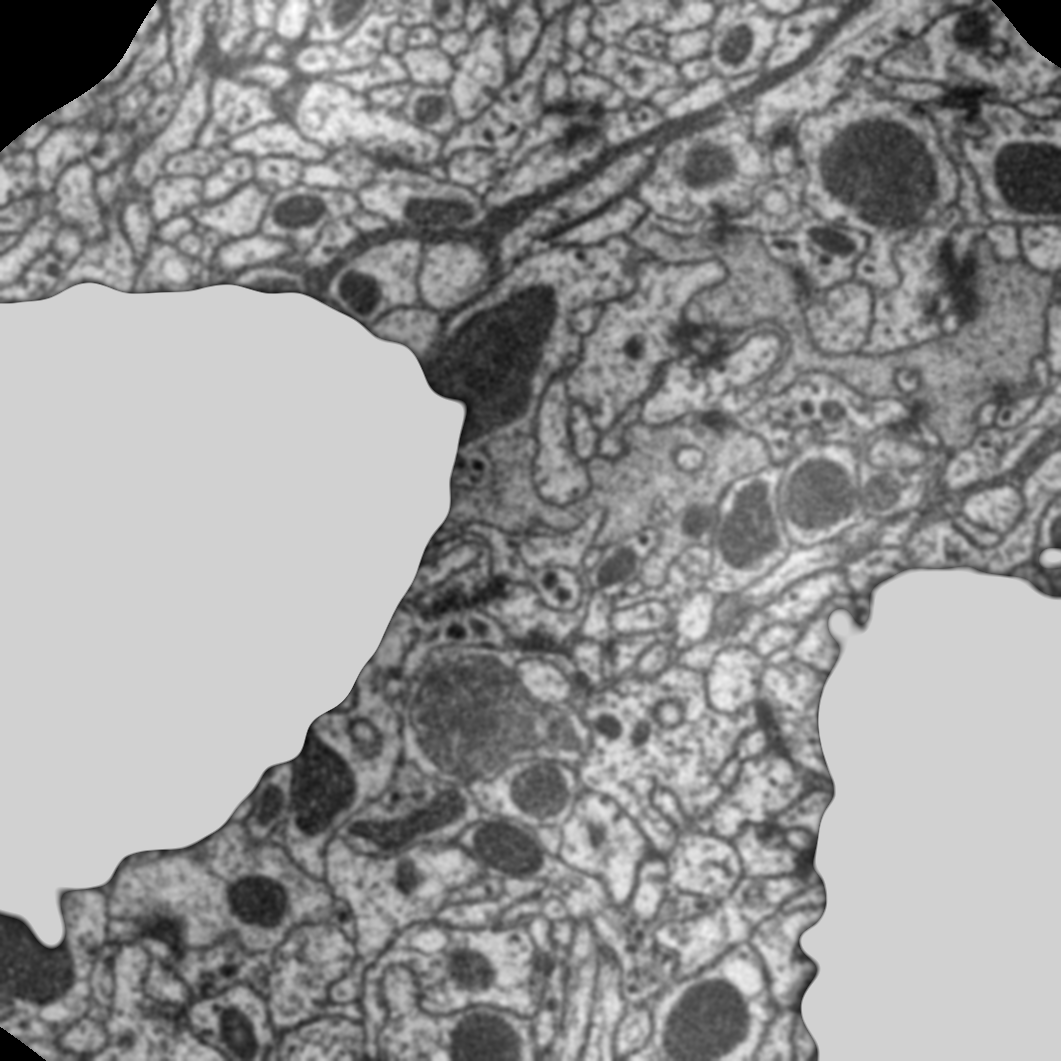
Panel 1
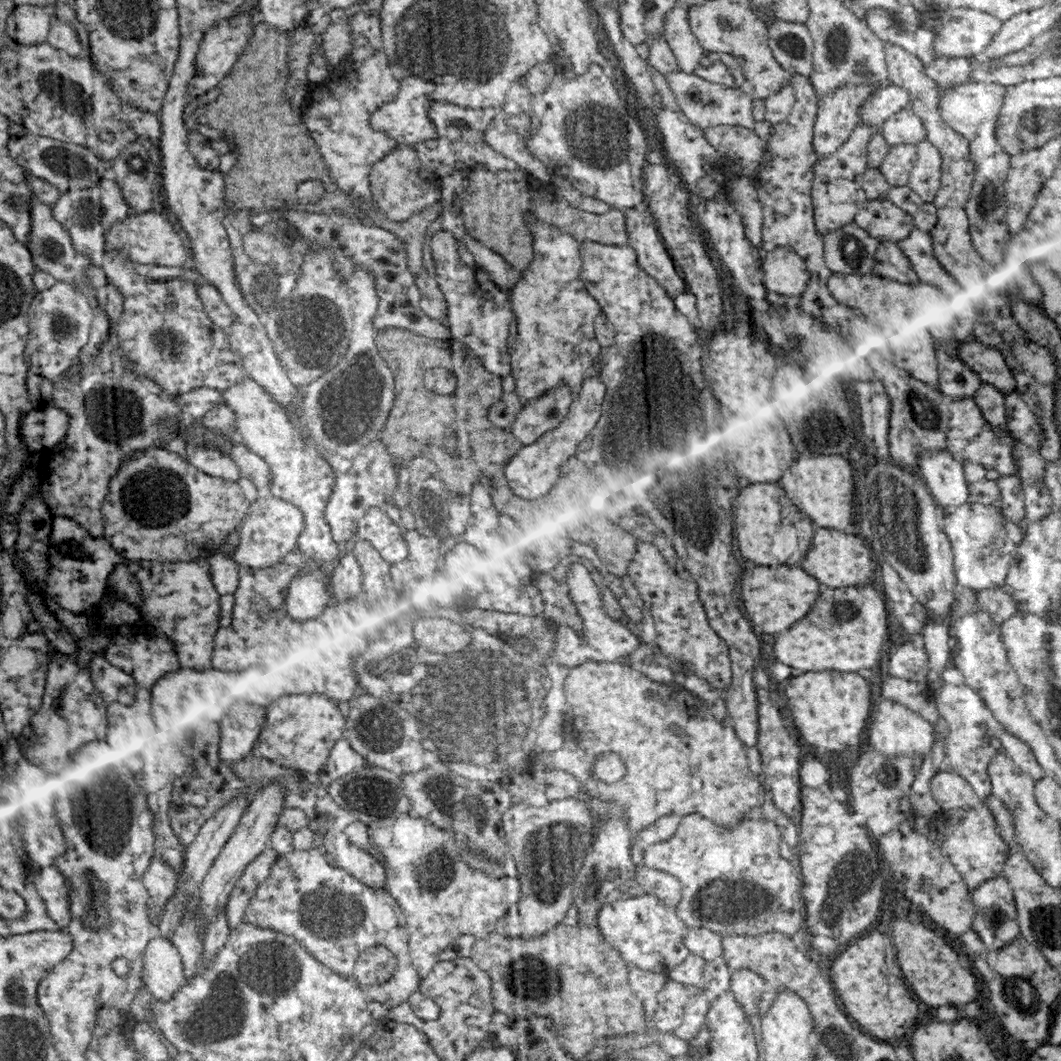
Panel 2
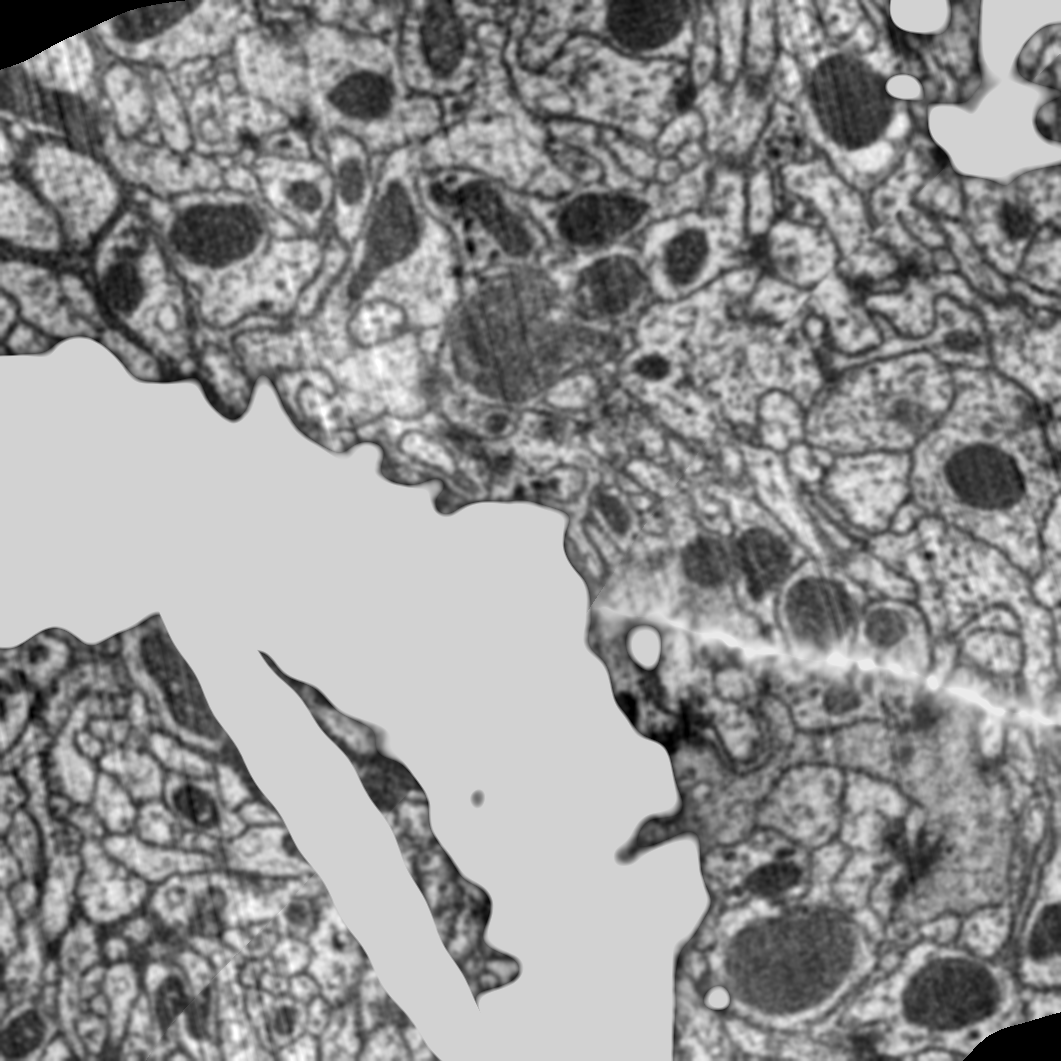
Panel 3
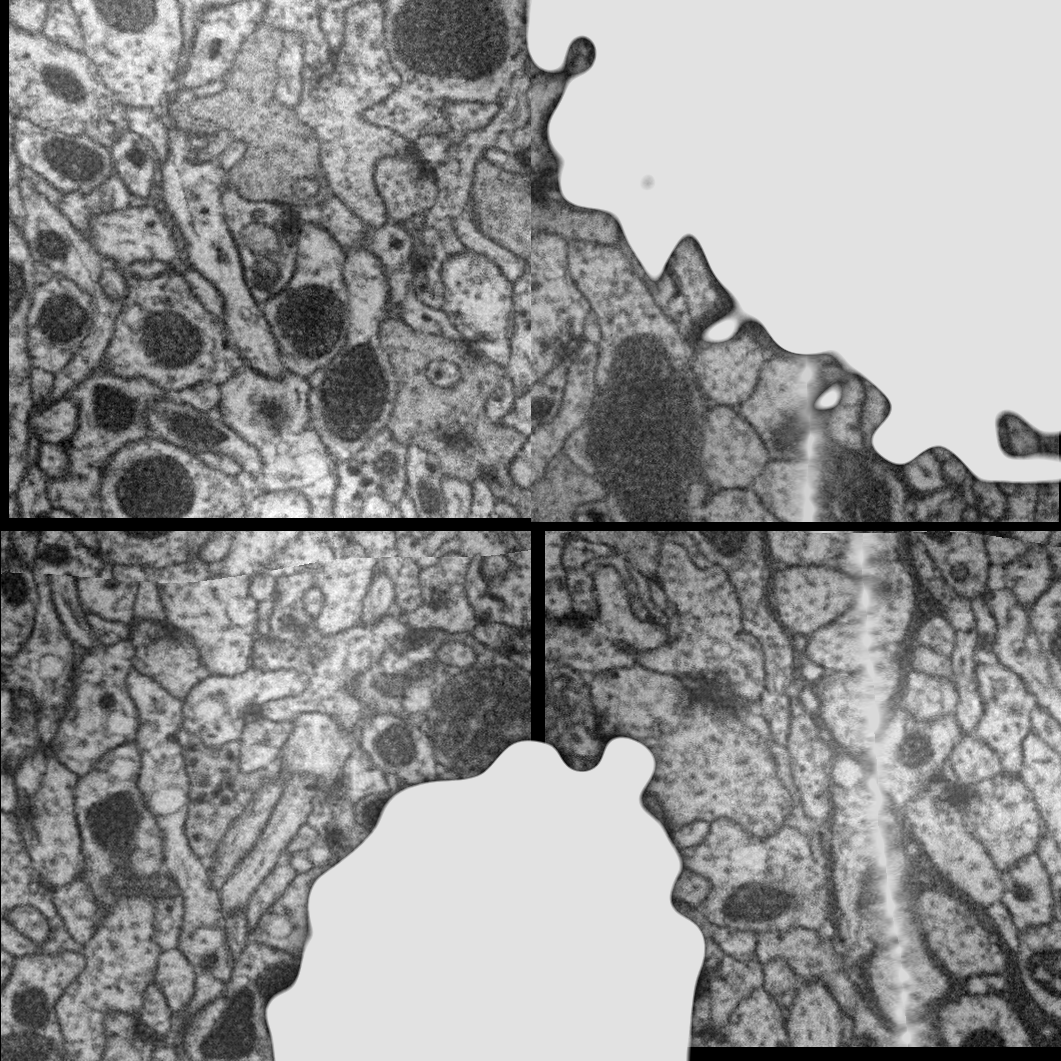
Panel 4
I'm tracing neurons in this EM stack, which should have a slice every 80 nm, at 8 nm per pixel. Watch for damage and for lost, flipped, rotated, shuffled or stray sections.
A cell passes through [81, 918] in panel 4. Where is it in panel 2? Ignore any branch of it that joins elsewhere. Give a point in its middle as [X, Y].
[52, 886]

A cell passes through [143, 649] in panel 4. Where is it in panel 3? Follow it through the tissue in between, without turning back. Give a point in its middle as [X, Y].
[868, 263]

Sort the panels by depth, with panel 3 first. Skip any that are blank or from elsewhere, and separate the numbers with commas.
3, 1, 2, 4

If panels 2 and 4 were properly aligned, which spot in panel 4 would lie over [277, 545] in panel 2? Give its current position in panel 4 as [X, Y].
[266, 553]

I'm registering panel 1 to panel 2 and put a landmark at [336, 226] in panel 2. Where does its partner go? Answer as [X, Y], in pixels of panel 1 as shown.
[862, 391]

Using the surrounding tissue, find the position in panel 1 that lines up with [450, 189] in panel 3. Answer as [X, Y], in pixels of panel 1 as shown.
[364, 840]

